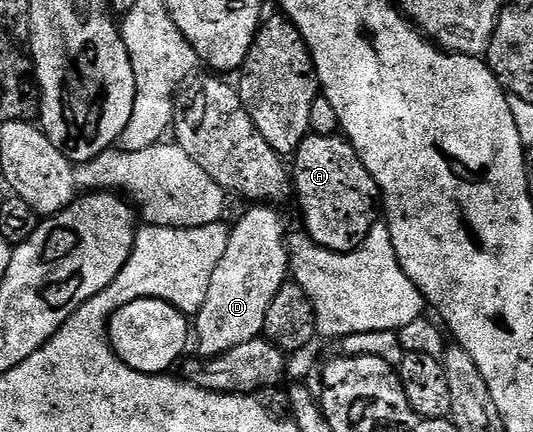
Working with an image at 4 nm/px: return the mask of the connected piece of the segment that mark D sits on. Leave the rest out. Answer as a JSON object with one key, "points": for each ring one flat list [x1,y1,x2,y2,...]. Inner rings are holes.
{"points":[[256,203,239,221,229,228,229,242,213,278,209,282,209,294,205,306,201,306,193,320,193,332,199,335,198,355,203,358,220,356,241,342,257,340,263,336,265,314,269,314,269,302,277,298,277,290,288,283,289,257,287,240,283,236,283,220,275,208]]}

